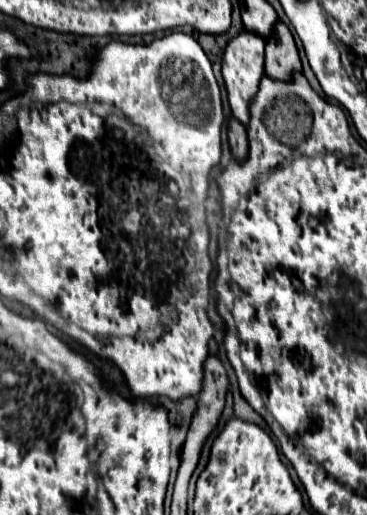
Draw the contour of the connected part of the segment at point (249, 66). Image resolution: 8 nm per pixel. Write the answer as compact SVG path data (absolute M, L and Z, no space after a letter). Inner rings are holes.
M242 31L226 45L226 51L224 51L222 75L226 81L228 101L232 107L232 115L242 125L248 125L248 121L250 121L250 101L256 97L260 81L264 77L264 47L266 47L266 41L262 37L256 37L254 33L248 33L248 31Z

